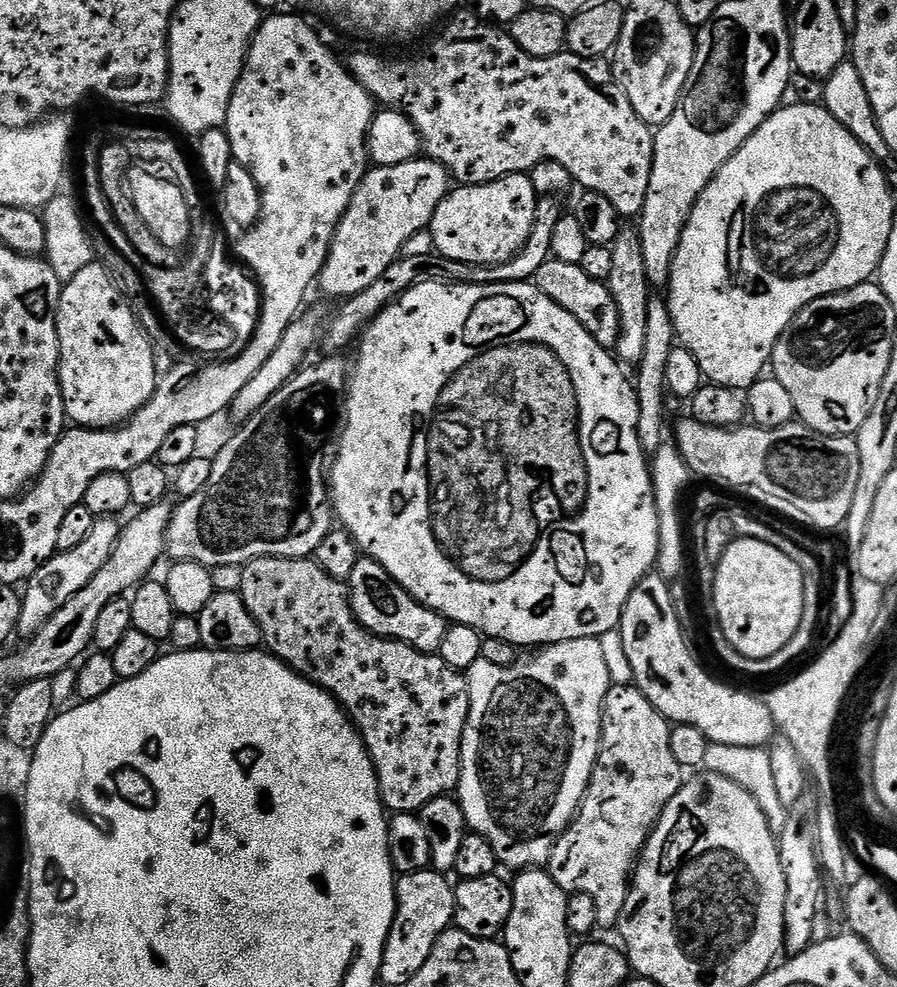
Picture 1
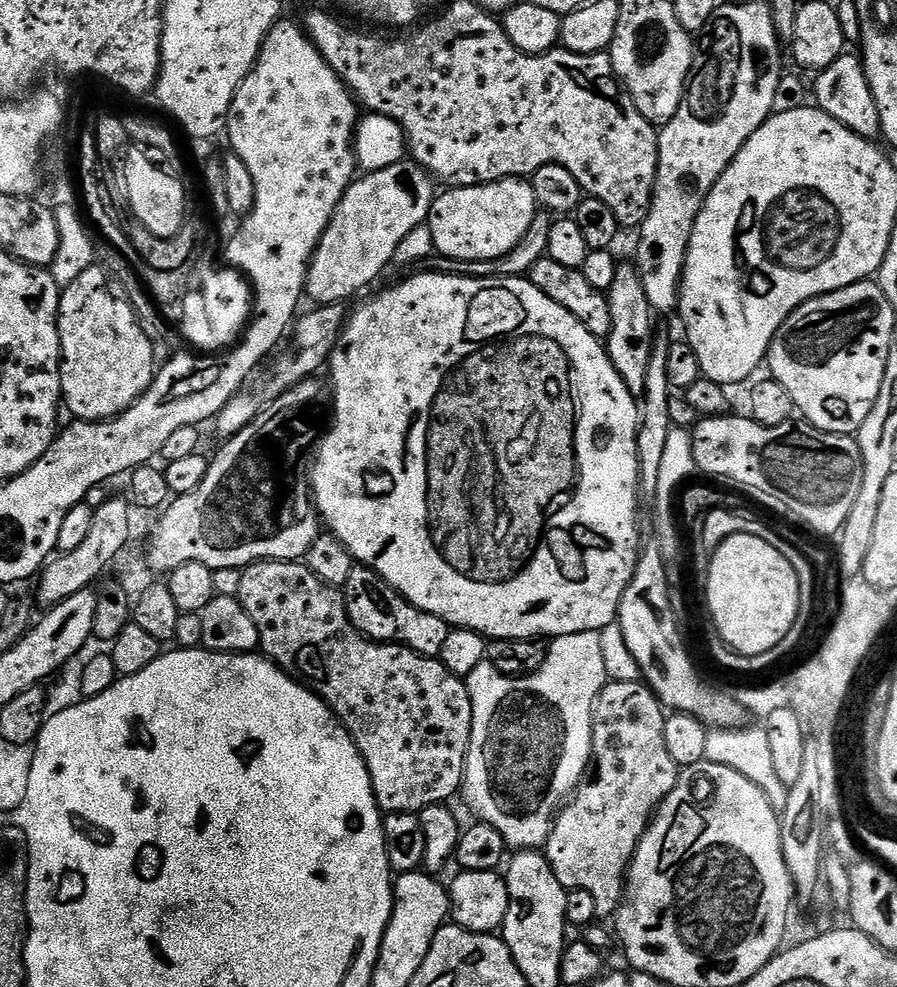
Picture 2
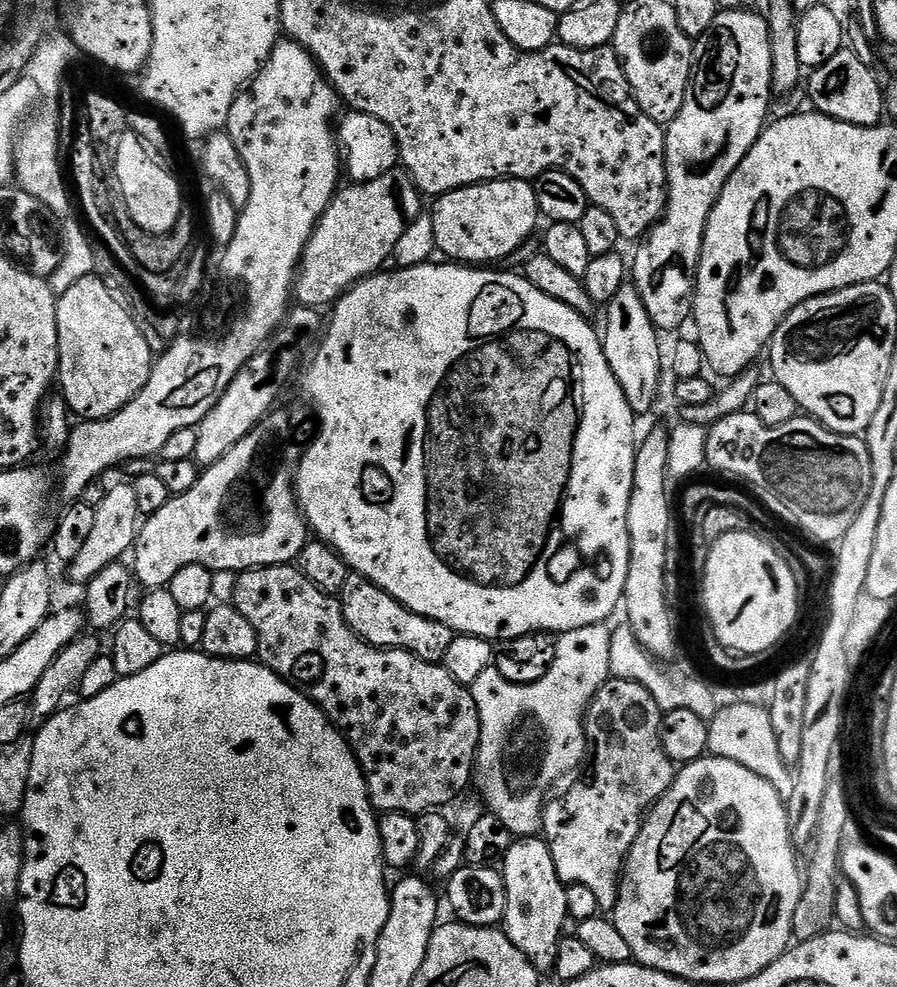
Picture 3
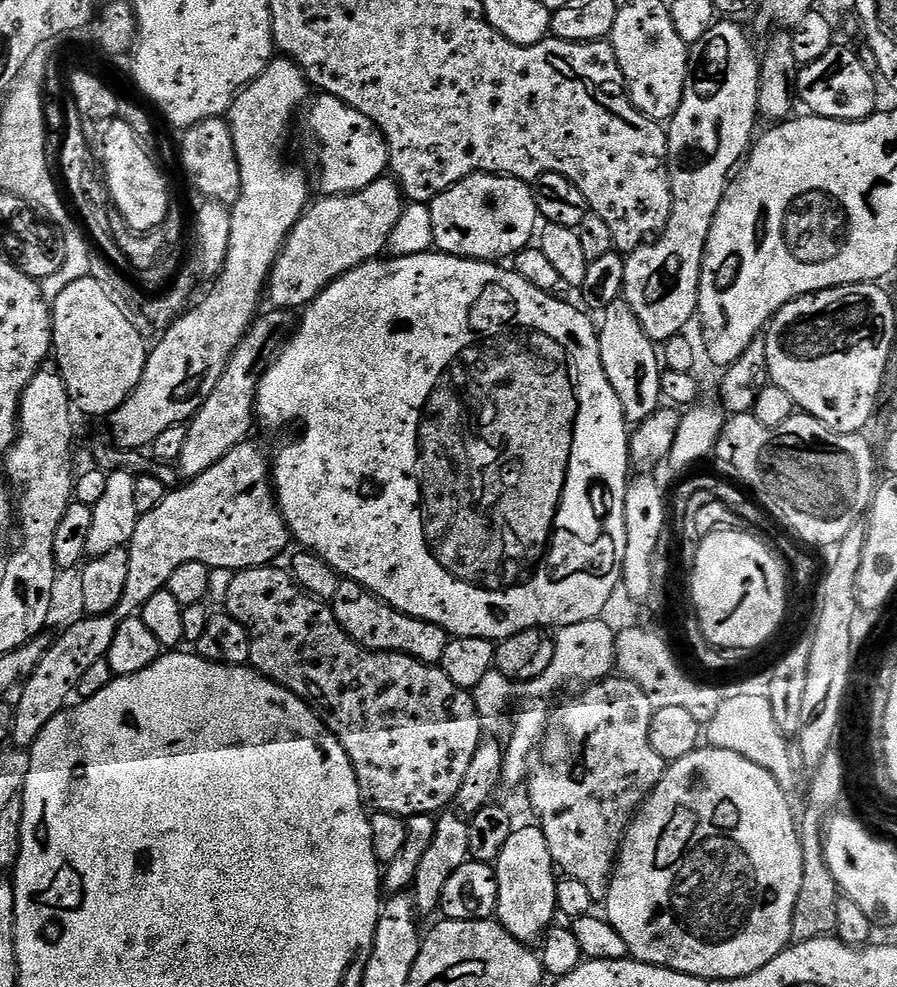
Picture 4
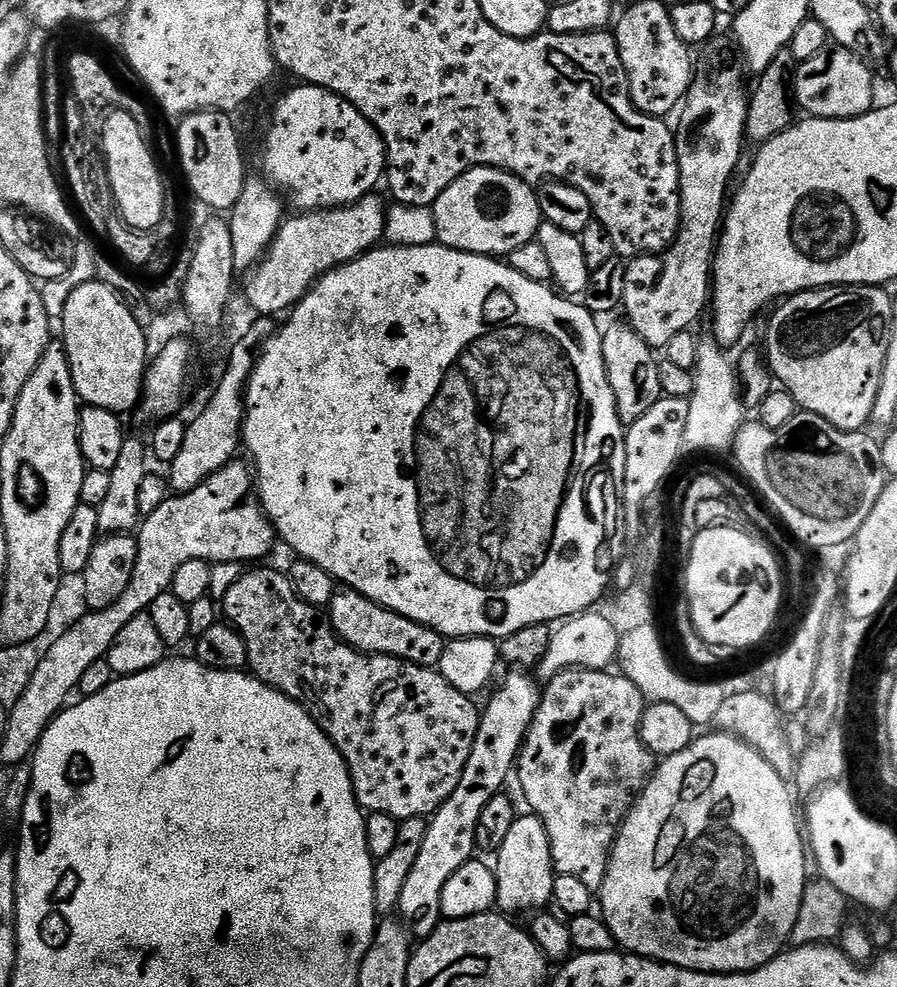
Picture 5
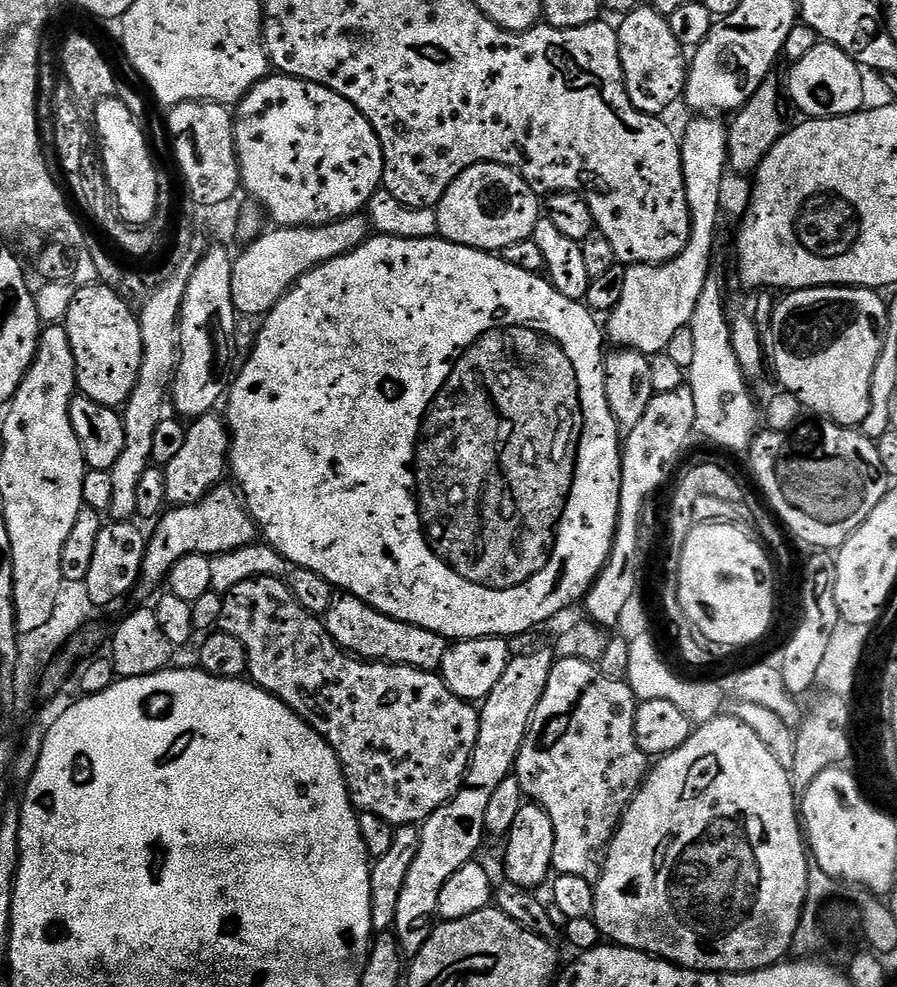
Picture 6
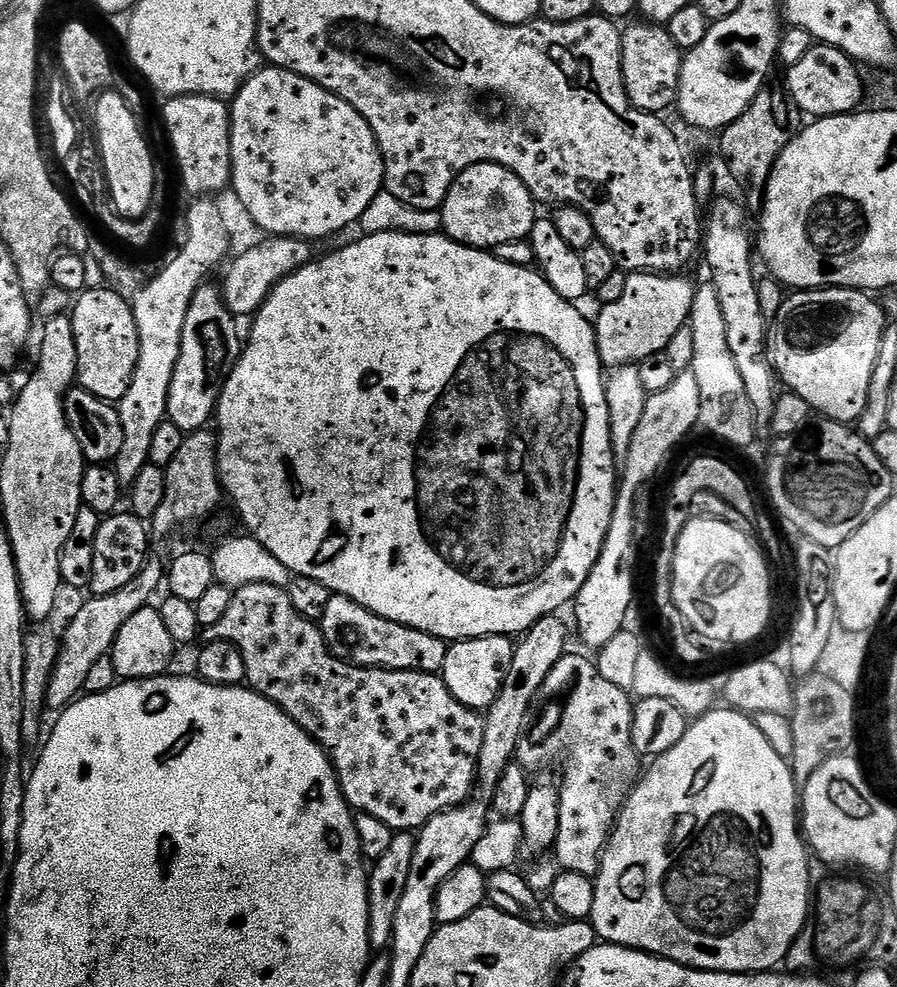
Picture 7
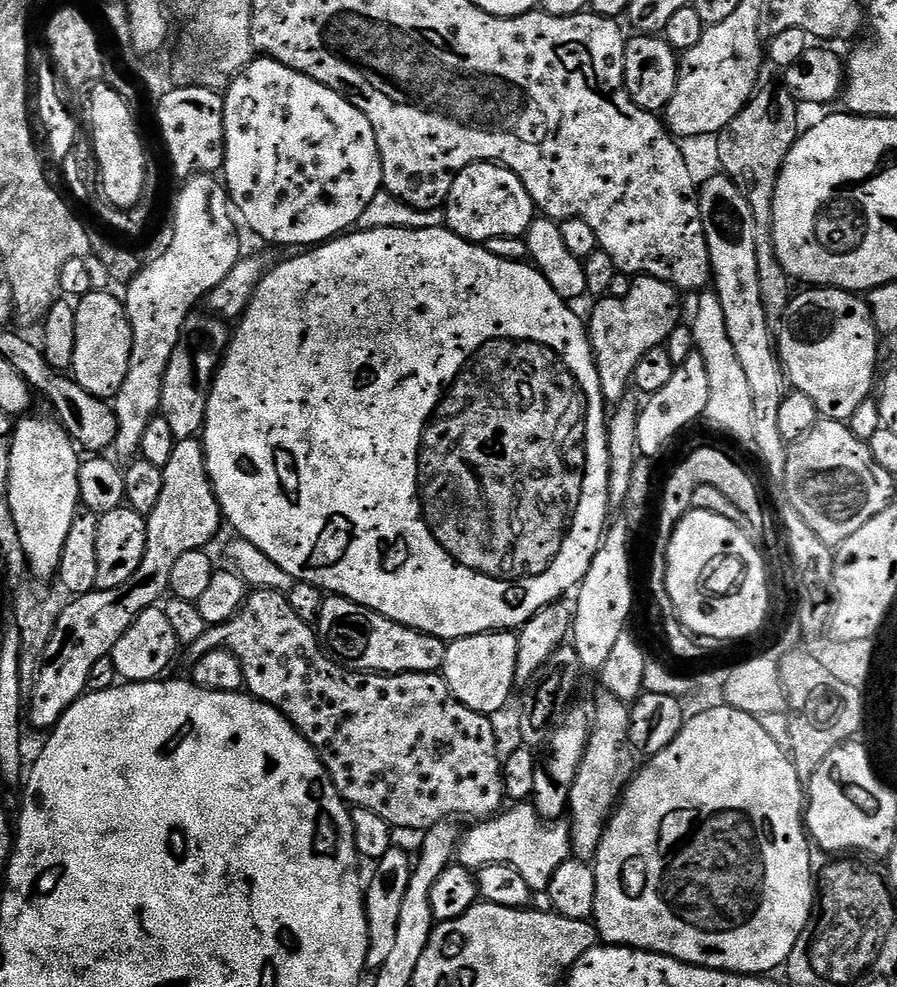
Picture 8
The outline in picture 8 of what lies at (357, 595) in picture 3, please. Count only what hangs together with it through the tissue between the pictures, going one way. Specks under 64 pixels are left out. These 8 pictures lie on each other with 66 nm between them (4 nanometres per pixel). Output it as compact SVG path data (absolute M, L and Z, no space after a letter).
M329 595L320 607L314 627L325 653L351 672L379 672L390 676L397 676L399 672L439 673L448 649L448 644L438 637L402 626L345 596Z

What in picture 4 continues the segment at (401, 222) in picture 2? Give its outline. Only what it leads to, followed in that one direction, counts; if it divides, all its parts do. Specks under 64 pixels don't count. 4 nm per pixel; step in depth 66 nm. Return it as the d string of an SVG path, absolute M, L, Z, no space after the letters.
M381 178L373 182L370 186L366 186L357 192L348 192L344 196L324 196L320 201L309 203L304 210L297 224L292 228L292 232L286 238L283 250L278 254L278 258L272 263L272 271L268 273L268 282L266 285L266 300L268 300L273 309L276 310L303 310L312 303L314 298L318 298L318 294L322 294L322 290L326 290L328 284L333 284L342 274L346 274L350 270L354 270L358 266L362 266L367 260L377 259L387 249L388 239L390 238L390 230L394 230L394 226L398 226L398 218L402 218L406 207L406 197L400 190L399 184L392 178Z

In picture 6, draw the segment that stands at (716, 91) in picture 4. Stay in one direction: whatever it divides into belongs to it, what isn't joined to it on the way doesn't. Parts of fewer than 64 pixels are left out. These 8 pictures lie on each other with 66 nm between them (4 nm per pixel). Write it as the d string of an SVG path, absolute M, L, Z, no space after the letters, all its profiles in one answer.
M700 114L684 128L684 136L679 137L680 161L686 186L686 202L690 210L690 238L686 250L673 260L664 264L633 264L625 274L625 286L622 289L621 300L613 308L606 320L606 336L613 345L624 350L640 352L643 356L653 357L657 352L663 352L668 347L670 338L678 334L678 330L689 327L692 323L694 306L702 295L706 276L714 268L712 251L716 248L716 227L720 224L720 195L724 192L724 172L728 168L728 130L725 121L712 114Z

